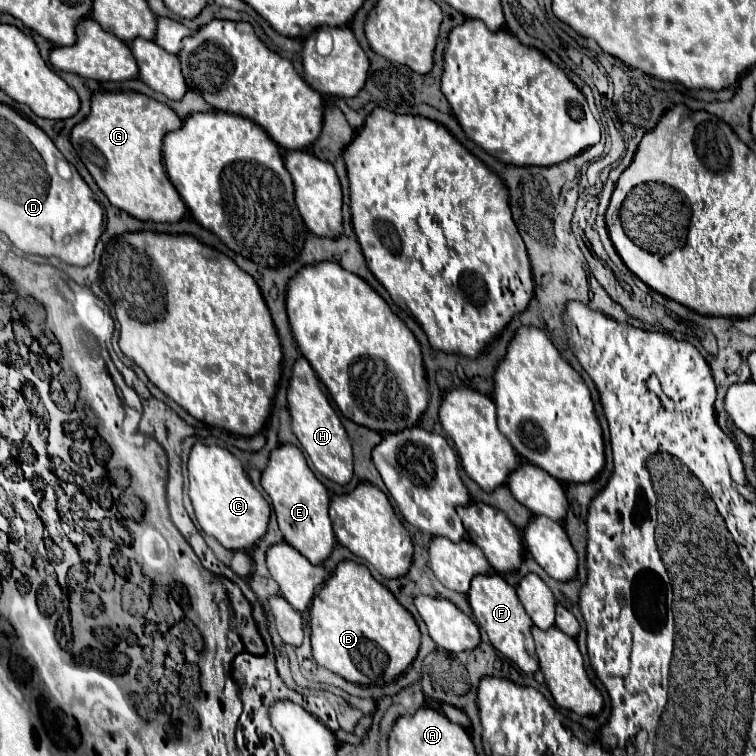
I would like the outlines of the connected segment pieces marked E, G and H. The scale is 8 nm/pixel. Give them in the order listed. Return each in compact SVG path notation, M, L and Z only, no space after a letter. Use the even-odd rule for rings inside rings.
M282 444L276 450L272 450L266 470L262 472L262 488L270 496L280 532L284 534L286 542L296 548L302 556L306 556L312 564L322 564L334 544L334 532L332 522L328 516L328 504L330 494L326 486L314 476L314 472L308 468L304 454L294 444Z
M96 92L92 96L92 112L88 114L88 118L84 118L80 124L72 128L70 140L82 164L88 168L98 188L108 196L112 206L128 212L138 220L178 222L186 214L186 204L182 202L180 194L166 176L162 164L162 138L168 132L178 130L180 126L182 118L172 108L140 92Z
M298 358L294 362L290 384L288 384L288 410L290 410L292 430L294 430L296 438L300 440L302 448L308 452L314 468L322 476L326 476L338 484L350 482L350 478L352 478L352 446L348 442L346 430L344 430L338 414L334 412L328 398L320 390L318 378L306 358Z

